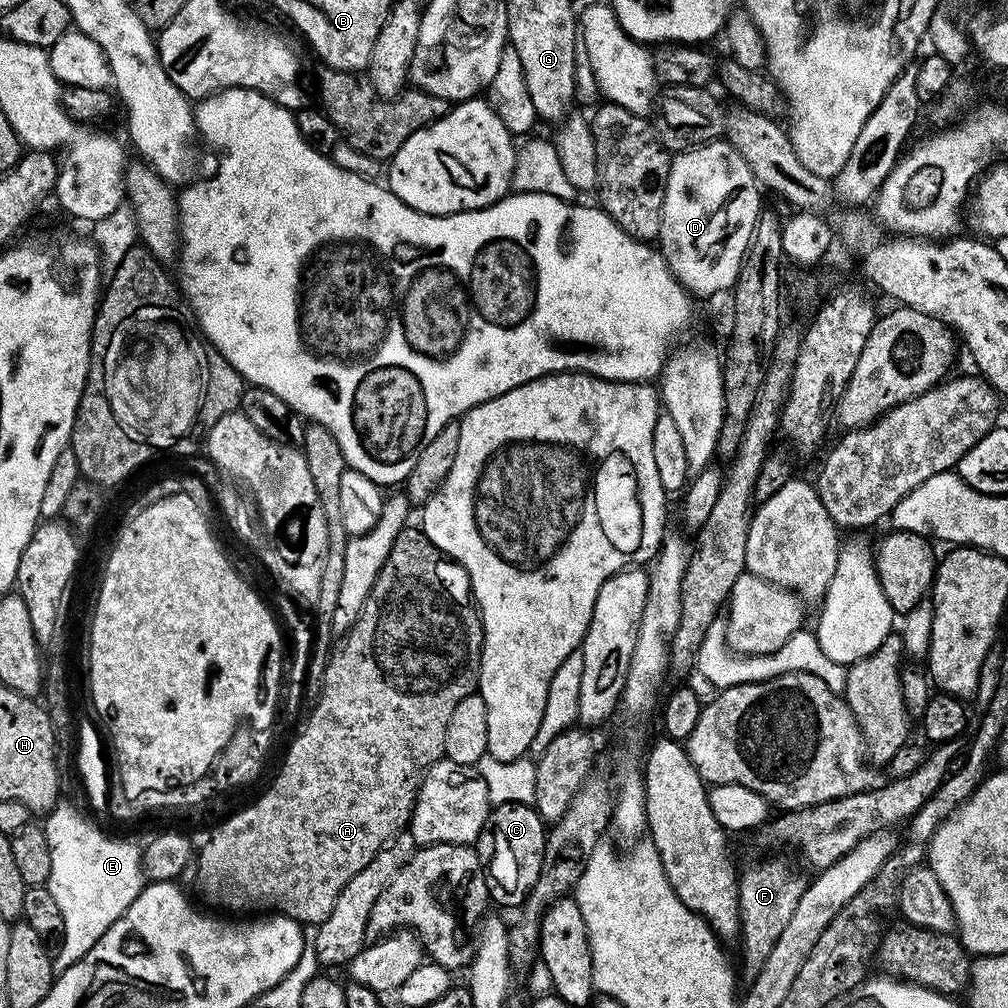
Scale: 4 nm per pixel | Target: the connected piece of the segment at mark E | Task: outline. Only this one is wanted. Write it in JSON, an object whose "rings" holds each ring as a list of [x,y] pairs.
{"rings":[[[57,803],[47,813],[45,820],[48,821],[43,821],[42,824],[46,842],[50,842],[50,878],[46,886],[58,901],[64,923],[64,938],[52,956],[52,970],[56,974],[74,966],[74,962],[81,960],[92,949],[94,942],[98,942],[98,938],[102,938],[102,934],[110,930],[112,923],[122,918],[124,911],[131,906],[134,898],[138,898],[146,883],[139,843],[131,844],[128,840],[115,840],[114,837],[107,836],[102,829],[95,828],[74,805],[64,803]]]}

